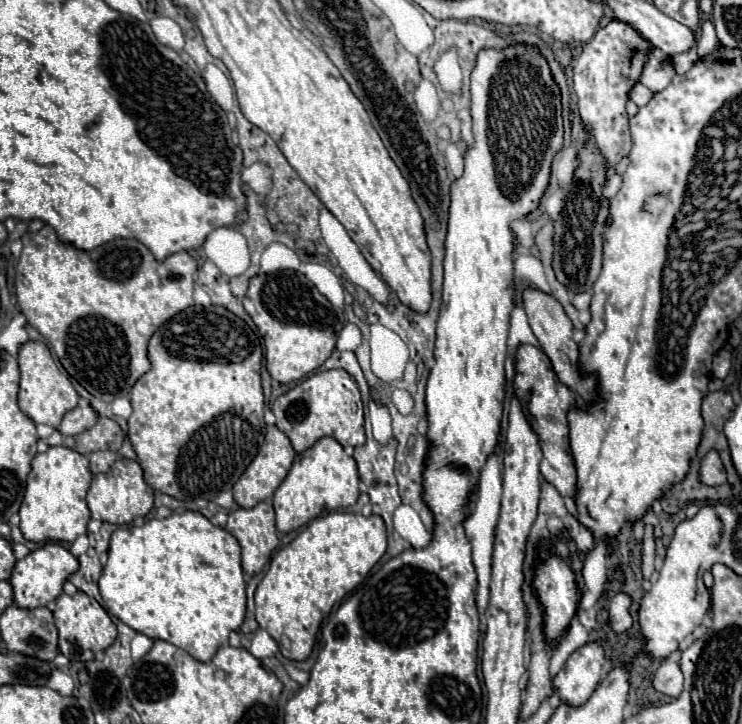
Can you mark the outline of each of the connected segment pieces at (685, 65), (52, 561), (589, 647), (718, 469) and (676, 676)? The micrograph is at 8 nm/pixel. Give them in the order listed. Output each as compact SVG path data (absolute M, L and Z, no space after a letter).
M692 47L690 51L682 53L682 55L674 55L674 65L676 65L676 71L678 73L686 73L700 57L696 55L696 47Z
M44 543L36 551L28 553L24 559L16 561L10 577L10 585L14 589L14 605L22 609L34 609L40 605L48 605L62 593L64 581L78 569L78 559L58 543Z
M586 643L576 649L562 671L552 679L552 687L562 703L584 705L594 693L604 667L604 649L598 643Z
M708 451L702 461L700 461L700 483L704 485L722 485L726 483L726 471L724 471L724 465L720 461L720 455L718 451Z
M664 661L658 667L654 681L652 681L656 691L670 695L670 697L678 697L682 693L682 683L684 683L684 677L682 677L678 661Z

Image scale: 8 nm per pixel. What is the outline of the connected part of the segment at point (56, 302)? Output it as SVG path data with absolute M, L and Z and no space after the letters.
M44 225L38 233L22 235L22 257L16 265L16 306L28 323L46 339L58 355L62 367L88 393L102 401L126 397L134 383L150 369L146 345L152 333L182 309L194 305L192 275L198 263L186 253L174 253L162 263L154 259L146 245L136 239L114 239L94 251L78 251L56 239L56 231Z

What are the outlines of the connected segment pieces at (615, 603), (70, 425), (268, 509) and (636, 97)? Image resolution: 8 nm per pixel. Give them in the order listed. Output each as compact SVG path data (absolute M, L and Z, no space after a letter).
M616 593L610 597L608 601L608 625L616 631L616 633L624 633L632 627L634 619L630 615L630 605L632 599L628 593Z
M76 407L76 409L72 409L64 415L58 431L62 435L72 435L74 437L74 435L90 429L96 423L96 419L98 419L98 415L92 407Z
M262 501L252 509L238 507L236 511L230 511L226 529L242 547L244 573L258 575L278 545L272 501Z
M637 83L629 93L629 99L631 99L638 107L642 107L650 101L653 93L641 83Z

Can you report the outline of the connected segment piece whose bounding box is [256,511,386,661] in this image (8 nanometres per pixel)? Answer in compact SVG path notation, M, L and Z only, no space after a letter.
M328 513L316 517L294 541L290 541L284 549L276 551L270 567L256 589L256 621L258 625L272 635L278 643L280 653L292 661L304 661L312 653L316 633L320 629L322 619L332 611L332 607L342 601L362 579L370 573L370 569L378 563L378 559L386 551L386 525L380 515L364 517L362 513Z

